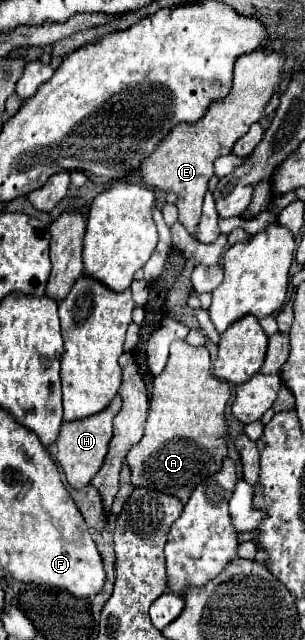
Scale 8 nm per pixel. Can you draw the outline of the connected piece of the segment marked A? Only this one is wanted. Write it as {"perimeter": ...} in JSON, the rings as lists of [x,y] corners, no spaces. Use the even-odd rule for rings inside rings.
{"perimeter":[[[175,341],[165,371],[153,381],[145,435],[127,453],[131,483],[179,497],[181,503],[185,503],[193,489],[207,475],[217,473],[229,455],[225,419],[229,397],[229,383],[211,373],[209,351],[205,347],[191,347],[185,341]]]}

